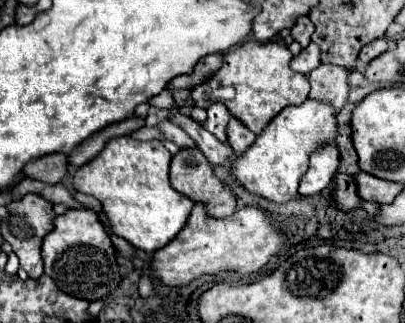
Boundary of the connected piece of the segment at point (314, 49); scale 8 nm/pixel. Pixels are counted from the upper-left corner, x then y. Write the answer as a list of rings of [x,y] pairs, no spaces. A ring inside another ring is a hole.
[[[309,43],[297,57],[291,61],[291,69],[299,73],[309,73],[321,65],[321,49],[315,43]]]

